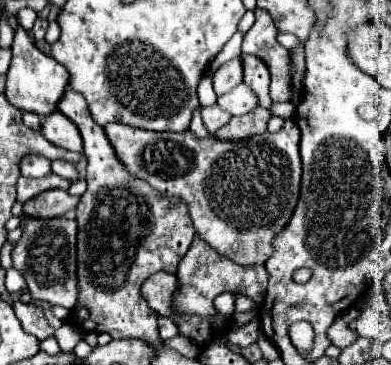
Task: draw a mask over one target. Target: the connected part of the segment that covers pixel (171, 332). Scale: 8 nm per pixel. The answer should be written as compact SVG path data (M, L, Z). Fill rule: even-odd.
M160 316L158 318L158 324L160 324L160 338L162 340L170 340L170 338L178 335L178 327L170 318Z

